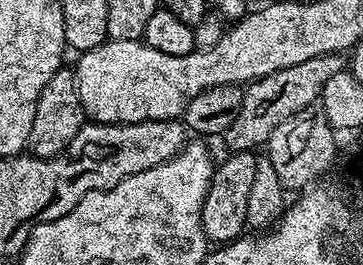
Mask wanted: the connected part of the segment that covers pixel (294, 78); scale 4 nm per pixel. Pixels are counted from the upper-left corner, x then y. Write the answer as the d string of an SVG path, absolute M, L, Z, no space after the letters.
M343 54L321 55L311 60L300 61L299 65L277 70L268 77L256 79L243 88L240 109L232 125L222 136L223 140L236 143L239 150L253 150L256 145L267 144L270 135L281 121L298 112L309 110L320 98L324 84L335 73L345 70L346 59Z

